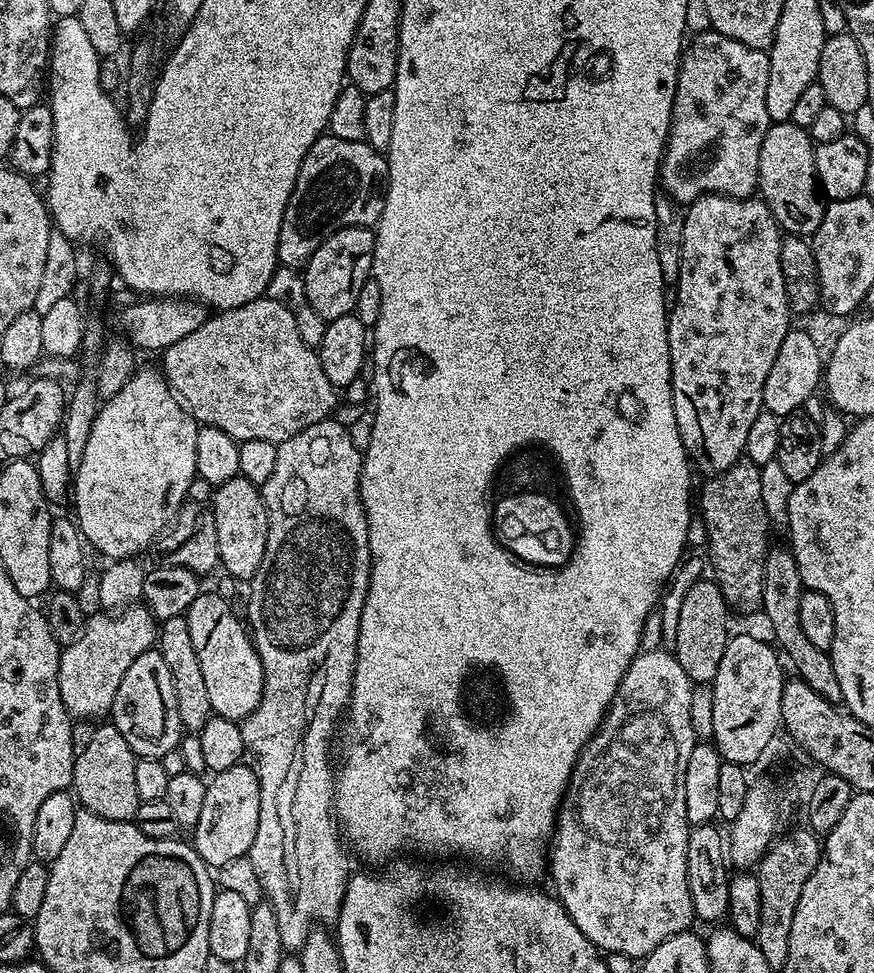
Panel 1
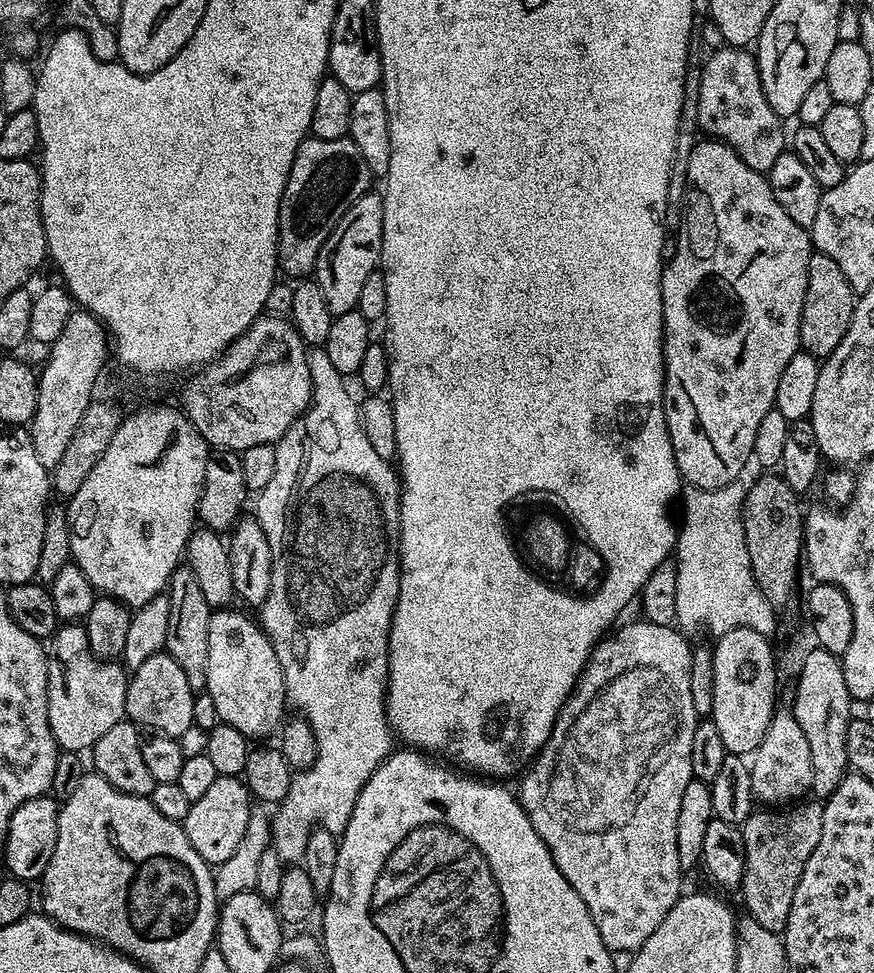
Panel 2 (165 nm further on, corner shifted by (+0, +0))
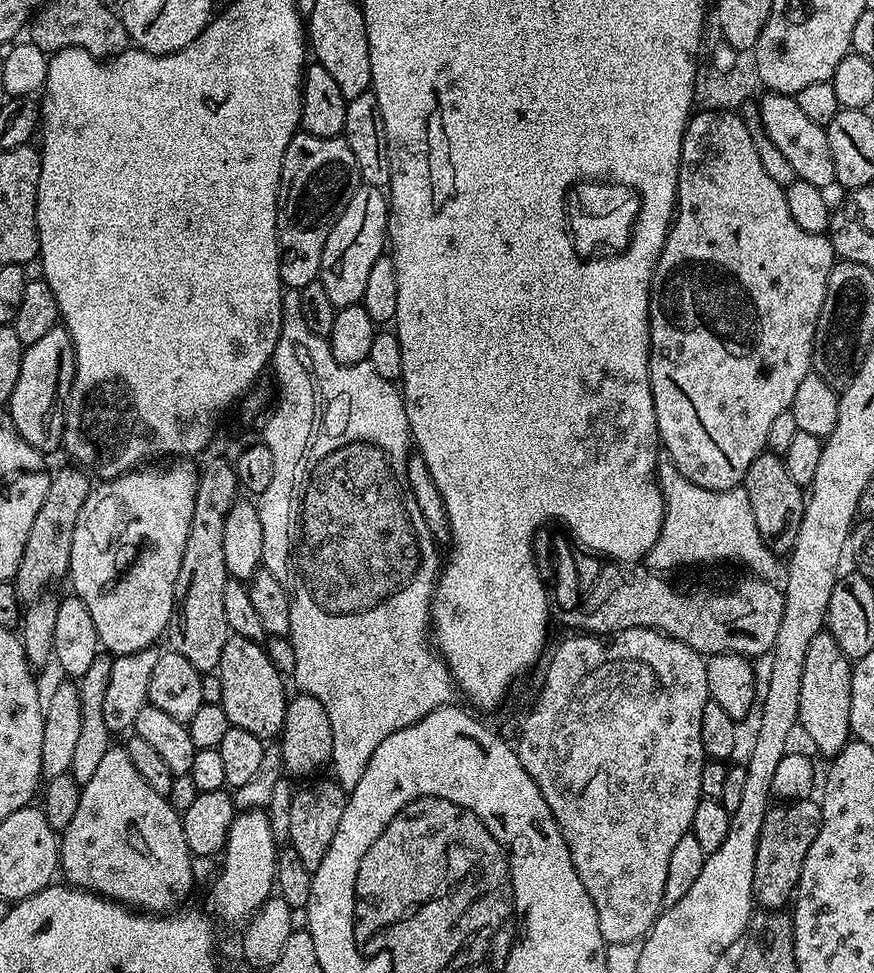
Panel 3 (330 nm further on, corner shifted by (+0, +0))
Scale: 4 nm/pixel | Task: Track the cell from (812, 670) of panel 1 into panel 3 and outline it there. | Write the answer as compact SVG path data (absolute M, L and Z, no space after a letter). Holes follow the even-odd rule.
M767 450L761 452L758 458L754 458L754 462L750 462L750 470L746 470L742 487L745 494L750 498L750 510L754 510L754 522L758 522L758 530L762 534L762 538L770 542L773 552L777 554L787 553L802 526L806 492L805 489L797 486L794 478L790 478L790 474L784 465L783 455Z

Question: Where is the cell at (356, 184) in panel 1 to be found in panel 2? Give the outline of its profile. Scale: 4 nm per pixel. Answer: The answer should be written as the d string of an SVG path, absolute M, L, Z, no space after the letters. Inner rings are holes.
M306 138L298 146L298 154L294 154L294 162L290 166L290 174L286 182L286 190L280 203L280 233L276 247L276 259L281 273L295 278L304 278L315 269L316 259L330 234L341 227L346 210L358 202L373 187L374 177L366 166L366 158L358 151L358 146L350 138L343 140L318 140Z

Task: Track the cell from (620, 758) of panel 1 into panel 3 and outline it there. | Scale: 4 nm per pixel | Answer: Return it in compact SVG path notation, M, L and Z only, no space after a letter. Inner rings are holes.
M649 628L626 629L615 633L609 640L596 634L576 635L578 636L562 641L553 650L552 657L551 652L547 657L549 660L548 669L544 672L544 685L520 728L520 744L515 745L515 750L526 774L530 774L538 790L542 790L542 798L546 798L546 806L550 806L550 814L554 814L562 838L566 838L570 858L578 870L578 878L582 878L582 886L586 886L586 894L590 894L594 910L598 910L598 930L602 930L605 945L643 941L665 907L666 869L670 866L670 854L674 846L678 846L678 841L691 829L694 810L698 810L702 799L701 777L706 763L702 746L702 710L709 699L706 660L681 640Z

